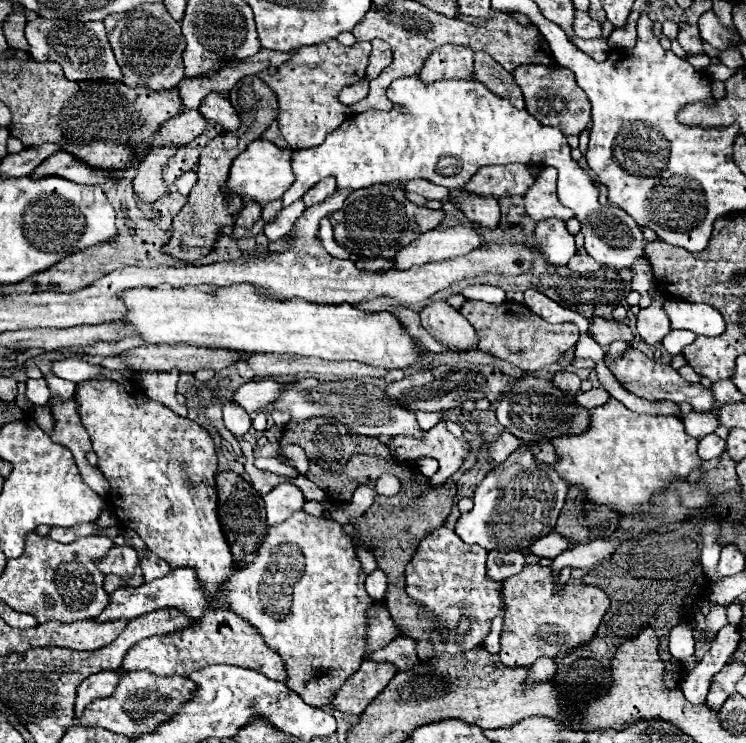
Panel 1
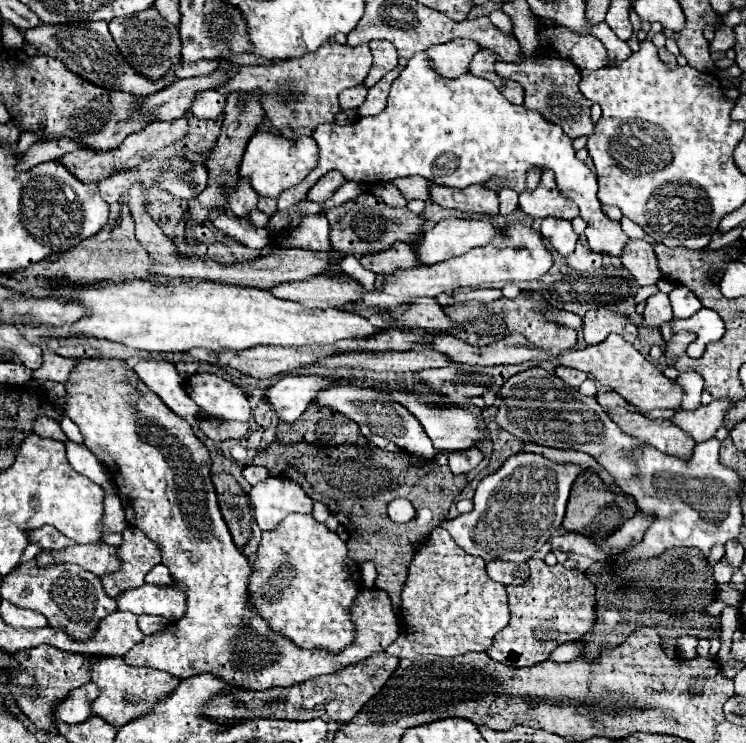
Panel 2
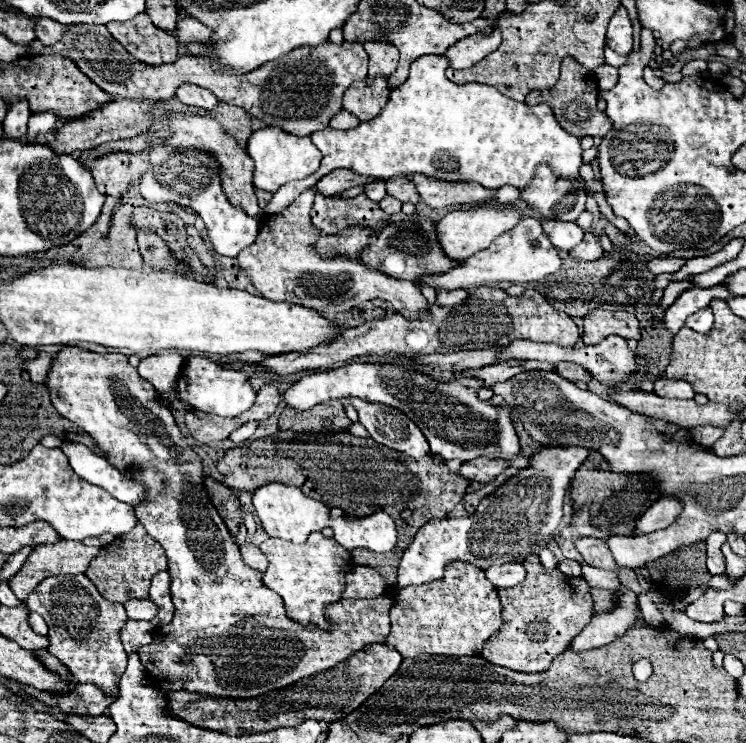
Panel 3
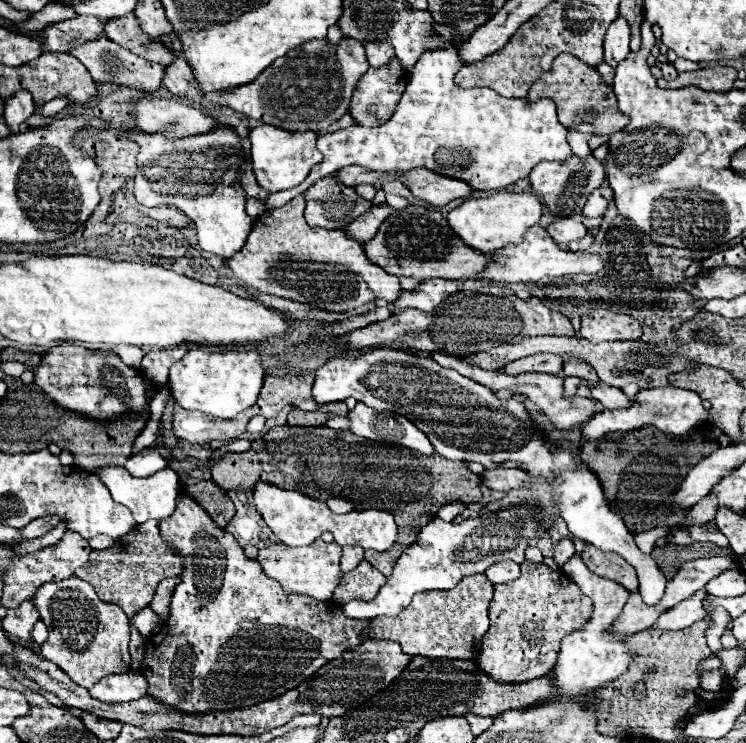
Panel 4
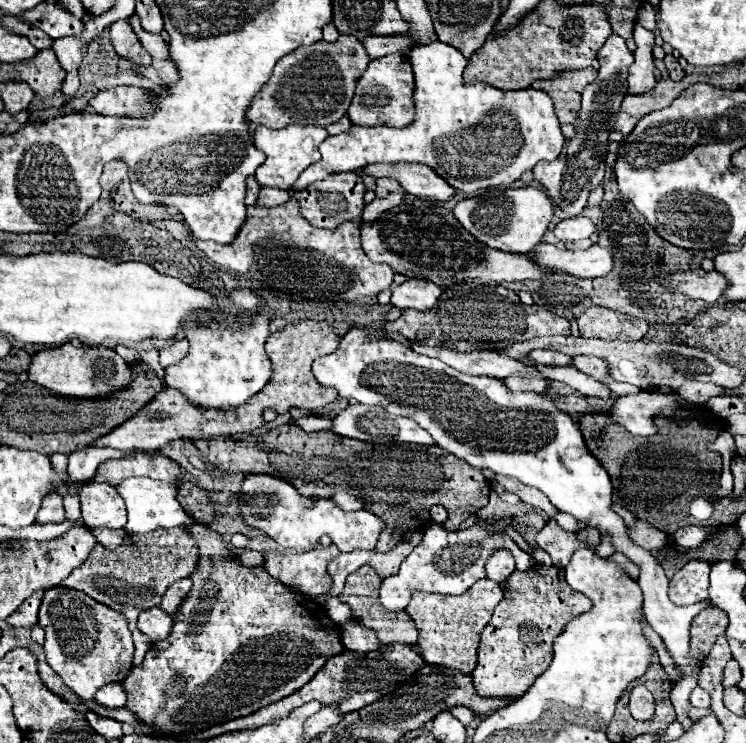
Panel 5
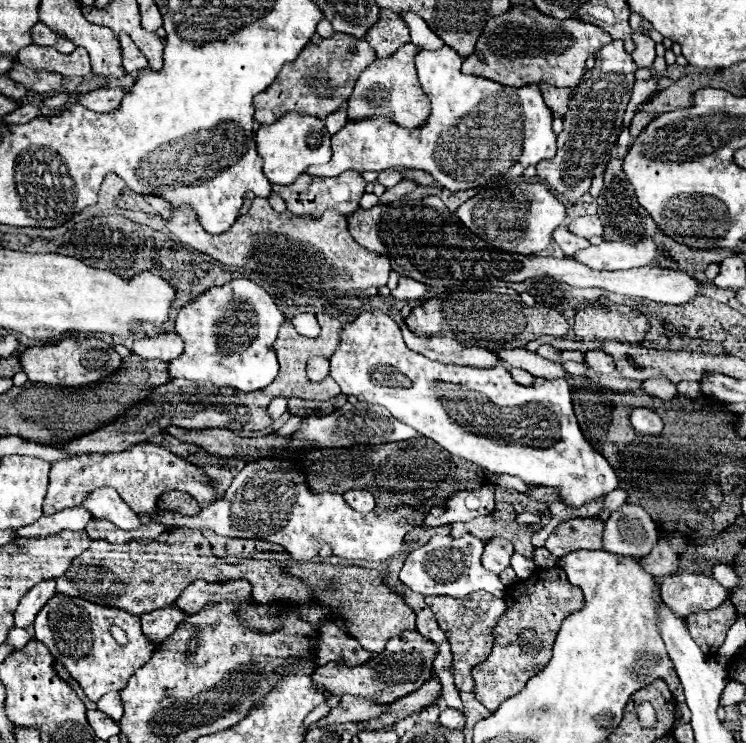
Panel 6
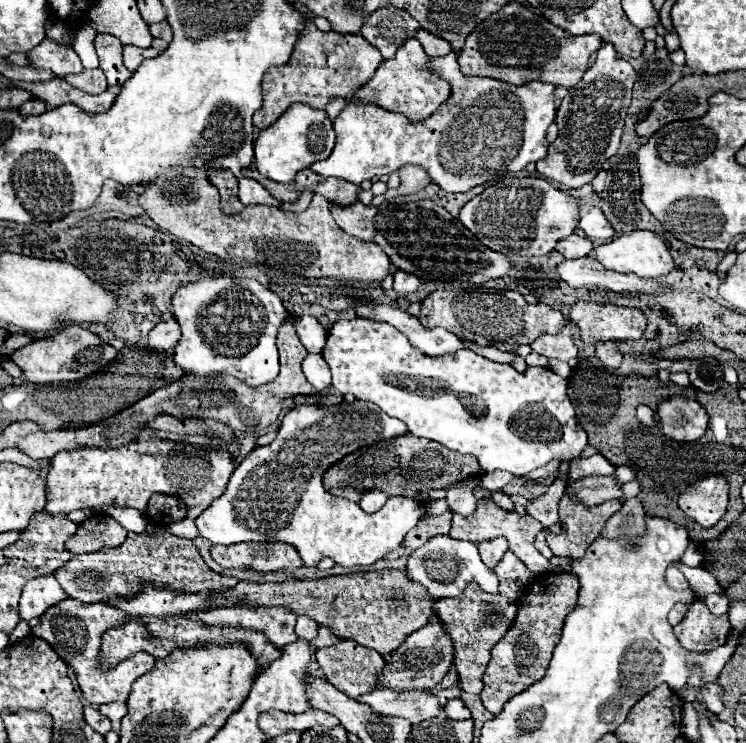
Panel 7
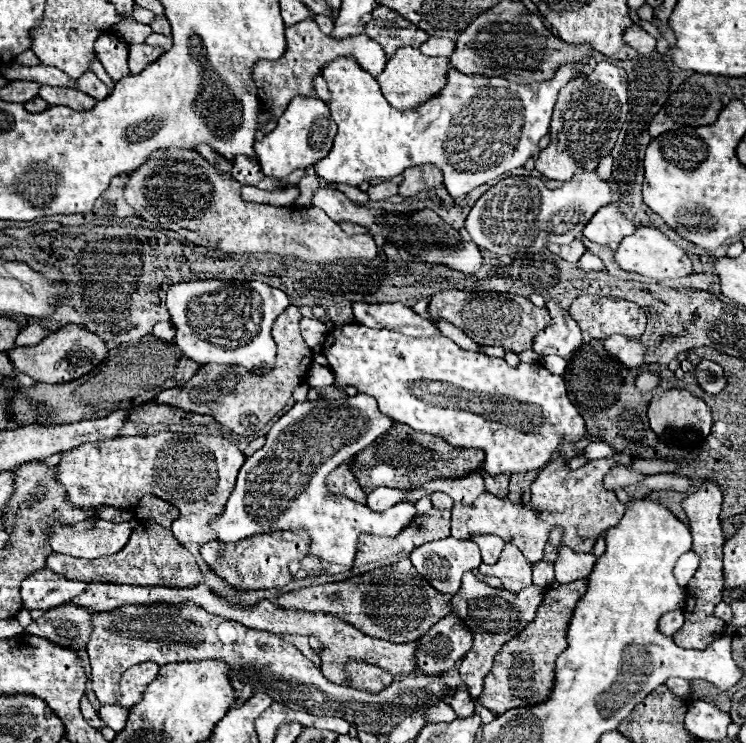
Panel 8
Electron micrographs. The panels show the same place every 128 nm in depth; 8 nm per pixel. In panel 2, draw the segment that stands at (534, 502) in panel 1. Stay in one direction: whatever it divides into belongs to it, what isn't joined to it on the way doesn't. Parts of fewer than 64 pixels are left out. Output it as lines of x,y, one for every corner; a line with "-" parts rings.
540,454
510,456
494,474
486,476
476,489
472,512
446,520
444,528
460,548
490,560
528,560
562,526
570,488
582,466
554,464

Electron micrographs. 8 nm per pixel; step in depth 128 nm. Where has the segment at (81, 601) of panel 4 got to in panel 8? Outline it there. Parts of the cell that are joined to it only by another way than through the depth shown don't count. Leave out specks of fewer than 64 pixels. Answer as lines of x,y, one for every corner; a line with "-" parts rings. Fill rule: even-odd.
58,606
46,612
42,618
34,620
30,626
26,626
24,632
46,638
62,648
70,648
80,654
86,650
86,644
90,640
94,614
96,612
84,606
-
142,662
142,664
128,668
120,678
120,700
118,700
118,704
124,708
132,708
140,700
142,692
146,690
144,686
150,684
150,680
154,680
158,668
160,666
154,662

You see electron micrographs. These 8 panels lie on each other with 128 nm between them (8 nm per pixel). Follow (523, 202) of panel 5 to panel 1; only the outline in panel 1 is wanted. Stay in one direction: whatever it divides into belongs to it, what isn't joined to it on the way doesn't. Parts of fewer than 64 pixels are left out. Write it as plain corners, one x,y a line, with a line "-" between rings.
438,226
438,228
422,234
408,248
398,250
398,254
394,256
392,270
408,270
410,266
444,262
444,260
450,260
456,256
464,256
464,254
476,250
480,244
482,244
480,234
474,228

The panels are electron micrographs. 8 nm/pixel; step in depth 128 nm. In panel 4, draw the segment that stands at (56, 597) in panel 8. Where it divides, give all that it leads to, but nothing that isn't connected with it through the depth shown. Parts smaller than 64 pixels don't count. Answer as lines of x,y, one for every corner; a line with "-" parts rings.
26,600
18,608
8,608
6,616
2,618
2,628
16,638
32,640
30,632
32,632
32,626
38,622
38,618
40,616
38,616
32,600

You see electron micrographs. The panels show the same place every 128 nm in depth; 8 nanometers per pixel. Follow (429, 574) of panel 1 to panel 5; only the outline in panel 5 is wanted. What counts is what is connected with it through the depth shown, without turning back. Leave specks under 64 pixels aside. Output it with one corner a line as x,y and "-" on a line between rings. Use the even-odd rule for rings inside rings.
478,580
468,592
460,596
444,594
424,594
412,596
406,614
412,618
418,630
418,642
412,648
430,664
442,664
448,668
458,668
460,672
472,672
476,666
476,654
480,644
480,634
490,622
494,606
502,600
502,588
492,580
-
346,622
346,624
340,624
340,628
342,628
342,642
348,650
370,652
380,648
380,642
374,630
364,628
358,622

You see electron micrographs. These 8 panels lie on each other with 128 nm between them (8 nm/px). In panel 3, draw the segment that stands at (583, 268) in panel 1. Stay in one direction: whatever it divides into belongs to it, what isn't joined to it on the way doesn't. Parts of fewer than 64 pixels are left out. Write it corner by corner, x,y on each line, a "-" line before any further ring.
586,232
586,234
584,234
584,240
582,240
578,246
574,246
574,248
570,250
570,254
572,254
576,260
580,260
580,262
594,262
594,260
600,260
600,258
602,258
604,250
600,248
598,238
596,238
592,232

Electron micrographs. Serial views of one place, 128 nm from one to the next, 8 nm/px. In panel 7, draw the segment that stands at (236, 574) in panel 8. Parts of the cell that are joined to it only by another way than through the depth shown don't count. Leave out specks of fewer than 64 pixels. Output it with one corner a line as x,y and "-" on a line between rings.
274,542
214,546
212,558
224,568
252,568
262,572
302,566
298,552
294,552
290,544
274,544

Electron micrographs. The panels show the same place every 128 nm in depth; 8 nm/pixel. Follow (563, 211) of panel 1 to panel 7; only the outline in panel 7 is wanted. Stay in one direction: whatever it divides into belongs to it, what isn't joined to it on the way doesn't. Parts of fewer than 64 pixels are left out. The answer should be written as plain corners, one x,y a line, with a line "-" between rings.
604,44
598,50
596,62
564,96
556,114
560,134
548,146
548,156
536,162
536,170
570,190
578,190
584,184
590,184
592,178
602,170
604,162
618,152
624,120
630,108
630,88
634,86
634,80
636,70
632,68
632,64
618,58
614,44

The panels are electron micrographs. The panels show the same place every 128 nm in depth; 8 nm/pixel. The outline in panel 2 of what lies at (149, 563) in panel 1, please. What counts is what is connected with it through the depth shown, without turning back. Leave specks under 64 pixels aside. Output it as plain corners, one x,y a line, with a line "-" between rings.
156,564
148,574
146,574
146,584
170,584
172,576
166,566

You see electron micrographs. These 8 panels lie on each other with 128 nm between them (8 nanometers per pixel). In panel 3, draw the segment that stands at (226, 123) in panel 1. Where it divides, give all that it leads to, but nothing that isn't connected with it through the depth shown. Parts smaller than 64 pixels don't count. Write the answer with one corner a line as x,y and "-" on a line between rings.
182,84
182,88
178,88
176,96
182,104
204,108
204,110
212,110
218,104
218,98
210,90
198,88
196,84

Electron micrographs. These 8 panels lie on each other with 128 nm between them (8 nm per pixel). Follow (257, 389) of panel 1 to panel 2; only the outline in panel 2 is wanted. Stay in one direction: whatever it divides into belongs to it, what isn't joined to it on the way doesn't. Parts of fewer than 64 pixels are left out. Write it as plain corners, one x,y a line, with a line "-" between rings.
284,376
264,390
264,400
272,404
278,418
292,424
316,398
318,390
334,386
322,376

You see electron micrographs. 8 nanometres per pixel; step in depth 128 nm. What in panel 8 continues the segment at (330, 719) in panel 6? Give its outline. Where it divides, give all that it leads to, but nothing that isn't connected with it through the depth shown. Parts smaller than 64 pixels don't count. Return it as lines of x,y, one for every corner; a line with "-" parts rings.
438,700
438,702
432,704
432,706
426,706
426,708
424,708
424,718
426,718
426,722
430,722
430,724
456,720
454,710
452,710
446,702
442,702
442,700

